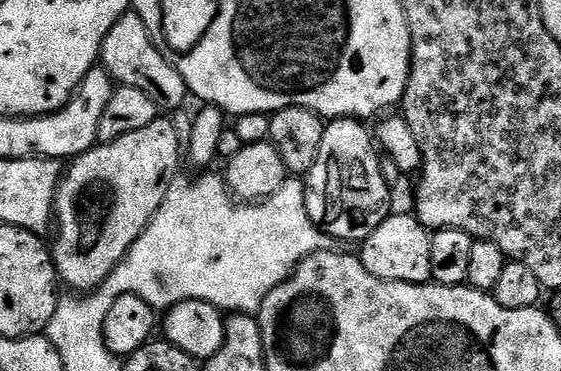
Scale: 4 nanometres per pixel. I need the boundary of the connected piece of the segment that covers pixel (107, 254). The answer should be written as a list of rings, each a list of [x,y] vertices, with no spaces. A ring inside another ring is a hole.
[[[159,118],[144,126],[144,130],[132,130],[132,134],[124,134],[124,138],[116,138],[116,142],[95,144],[84,154],[69,161],[58,184],[58,192],[54,195],[54,218],[52,233],[52,255],[54,268],[58,271],[59,281],[63,285],[71,284],[78,294],[93,292],[99,288],[118,263],[128,254],[132,242],[144,234],[148,222],[160,210],[160,202],[168,194],[170,184],[179,175],[178,155],[184,152],[180,138],[176,138],[176,126],[173,119]]]

